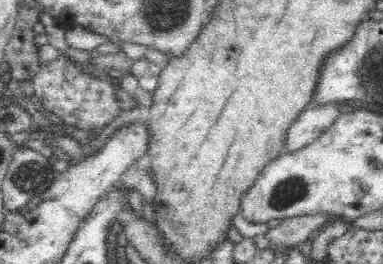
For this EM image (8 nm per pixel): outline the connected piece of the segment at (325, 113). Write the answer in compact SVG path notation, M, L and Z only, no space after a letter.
M328 102L320 106L307 106L287 128L283 152L296 152L314 142L338 118L338 105L338 102Z

